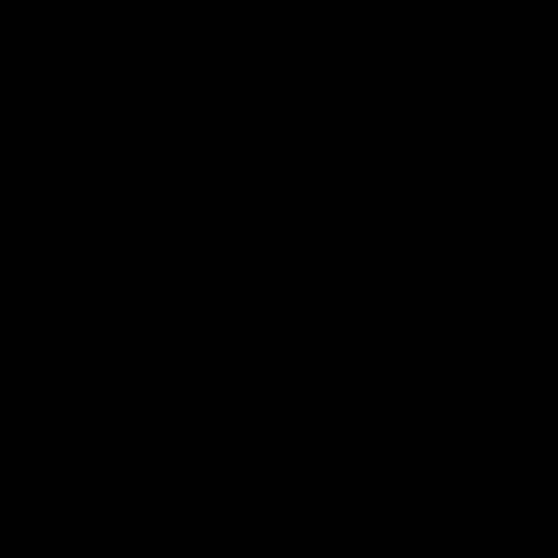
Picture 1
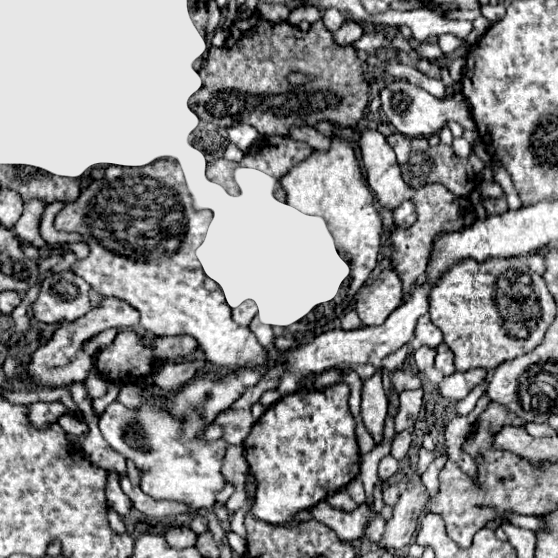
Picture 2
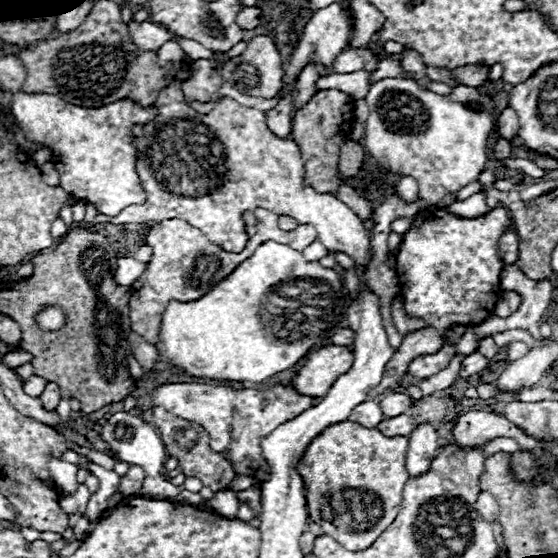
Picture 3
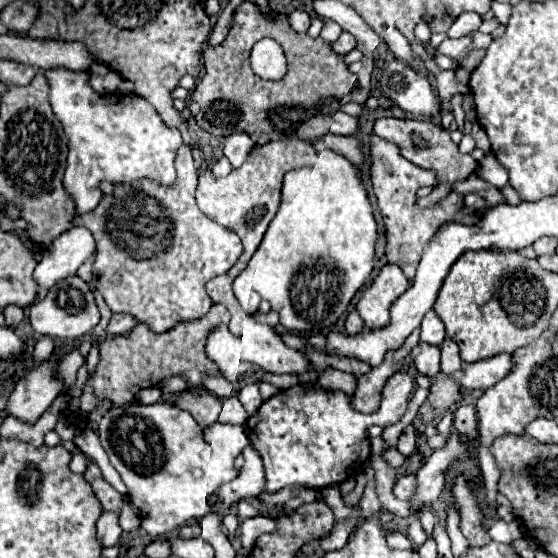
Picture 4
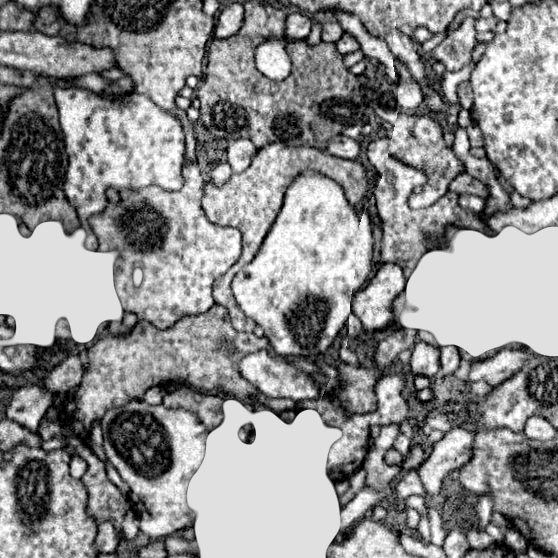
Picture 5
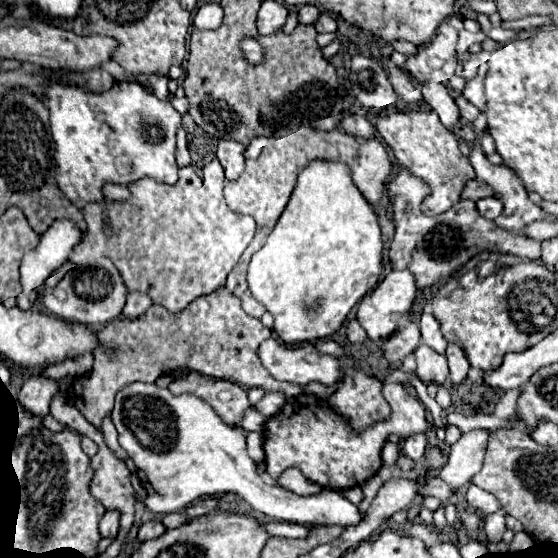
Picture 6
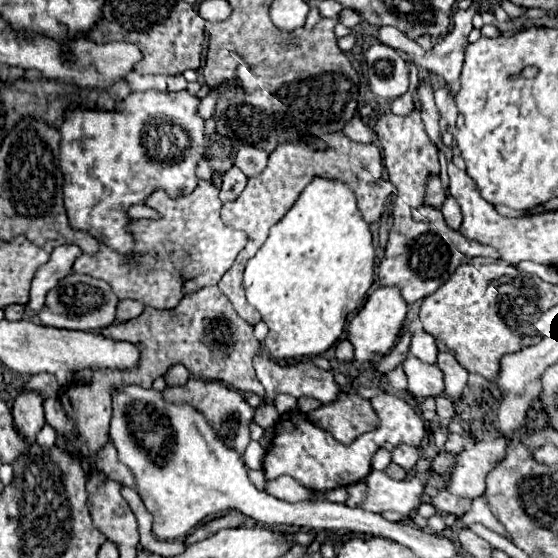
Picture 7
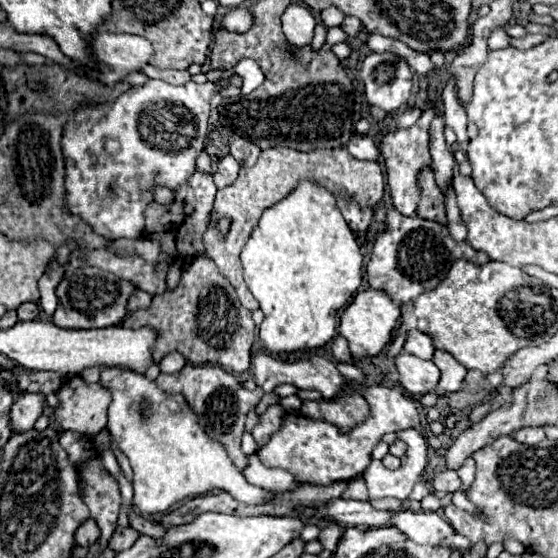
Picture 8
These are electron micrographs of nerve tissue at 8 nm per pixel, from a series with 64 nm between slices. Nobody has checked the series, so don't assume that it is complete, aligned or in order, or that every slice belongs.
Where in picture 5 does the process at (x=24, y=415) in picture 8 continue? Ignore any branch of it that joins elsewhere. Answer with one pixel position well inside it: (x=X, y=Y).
(x=30, y=404)

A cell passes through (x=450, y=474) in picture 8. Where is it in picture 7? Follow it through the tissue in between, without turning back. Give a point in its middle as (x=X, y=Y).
(x=446, y=503)

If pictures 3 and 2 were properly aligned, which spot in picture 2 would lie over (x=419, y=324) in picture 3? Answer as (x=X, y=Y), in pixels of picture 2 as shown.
(x=352, y=397)

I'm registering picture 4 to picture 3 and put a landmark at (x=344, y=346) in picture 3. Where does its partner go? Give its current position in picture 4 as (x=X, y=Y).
(x=362, y=319)

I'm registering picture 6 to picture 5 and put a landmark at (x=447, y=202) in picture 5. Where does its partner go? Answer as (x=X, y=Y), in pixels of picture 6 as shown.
(x=467, y=207)

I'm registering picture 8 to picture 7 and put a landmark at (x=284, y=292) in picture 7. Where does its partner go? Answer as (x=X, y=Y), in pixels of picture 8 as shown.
(x=277, y=279)

